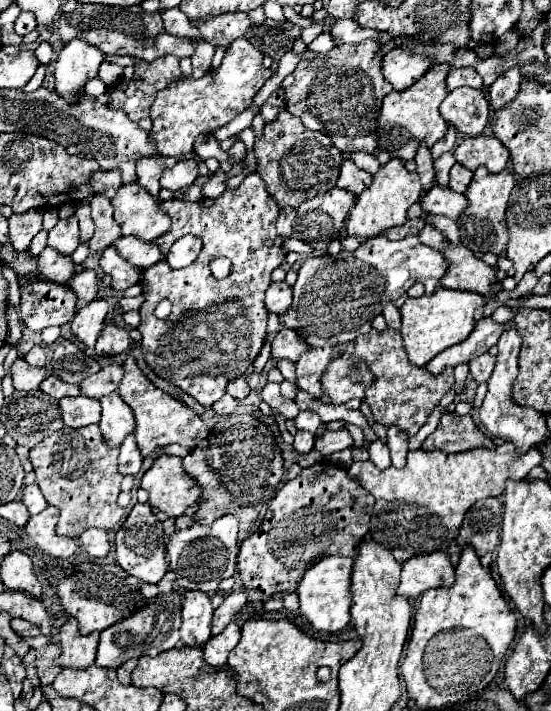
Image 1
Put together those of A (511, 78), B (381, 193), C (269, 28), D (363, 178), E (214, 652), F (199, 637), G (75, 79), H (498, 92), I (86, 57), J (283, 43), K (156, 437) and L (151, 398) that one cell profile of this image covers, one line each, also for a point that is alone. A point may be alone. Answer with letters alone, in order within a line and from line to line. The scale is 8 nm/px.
A H
B
C J
D
E
F
G I
K L

